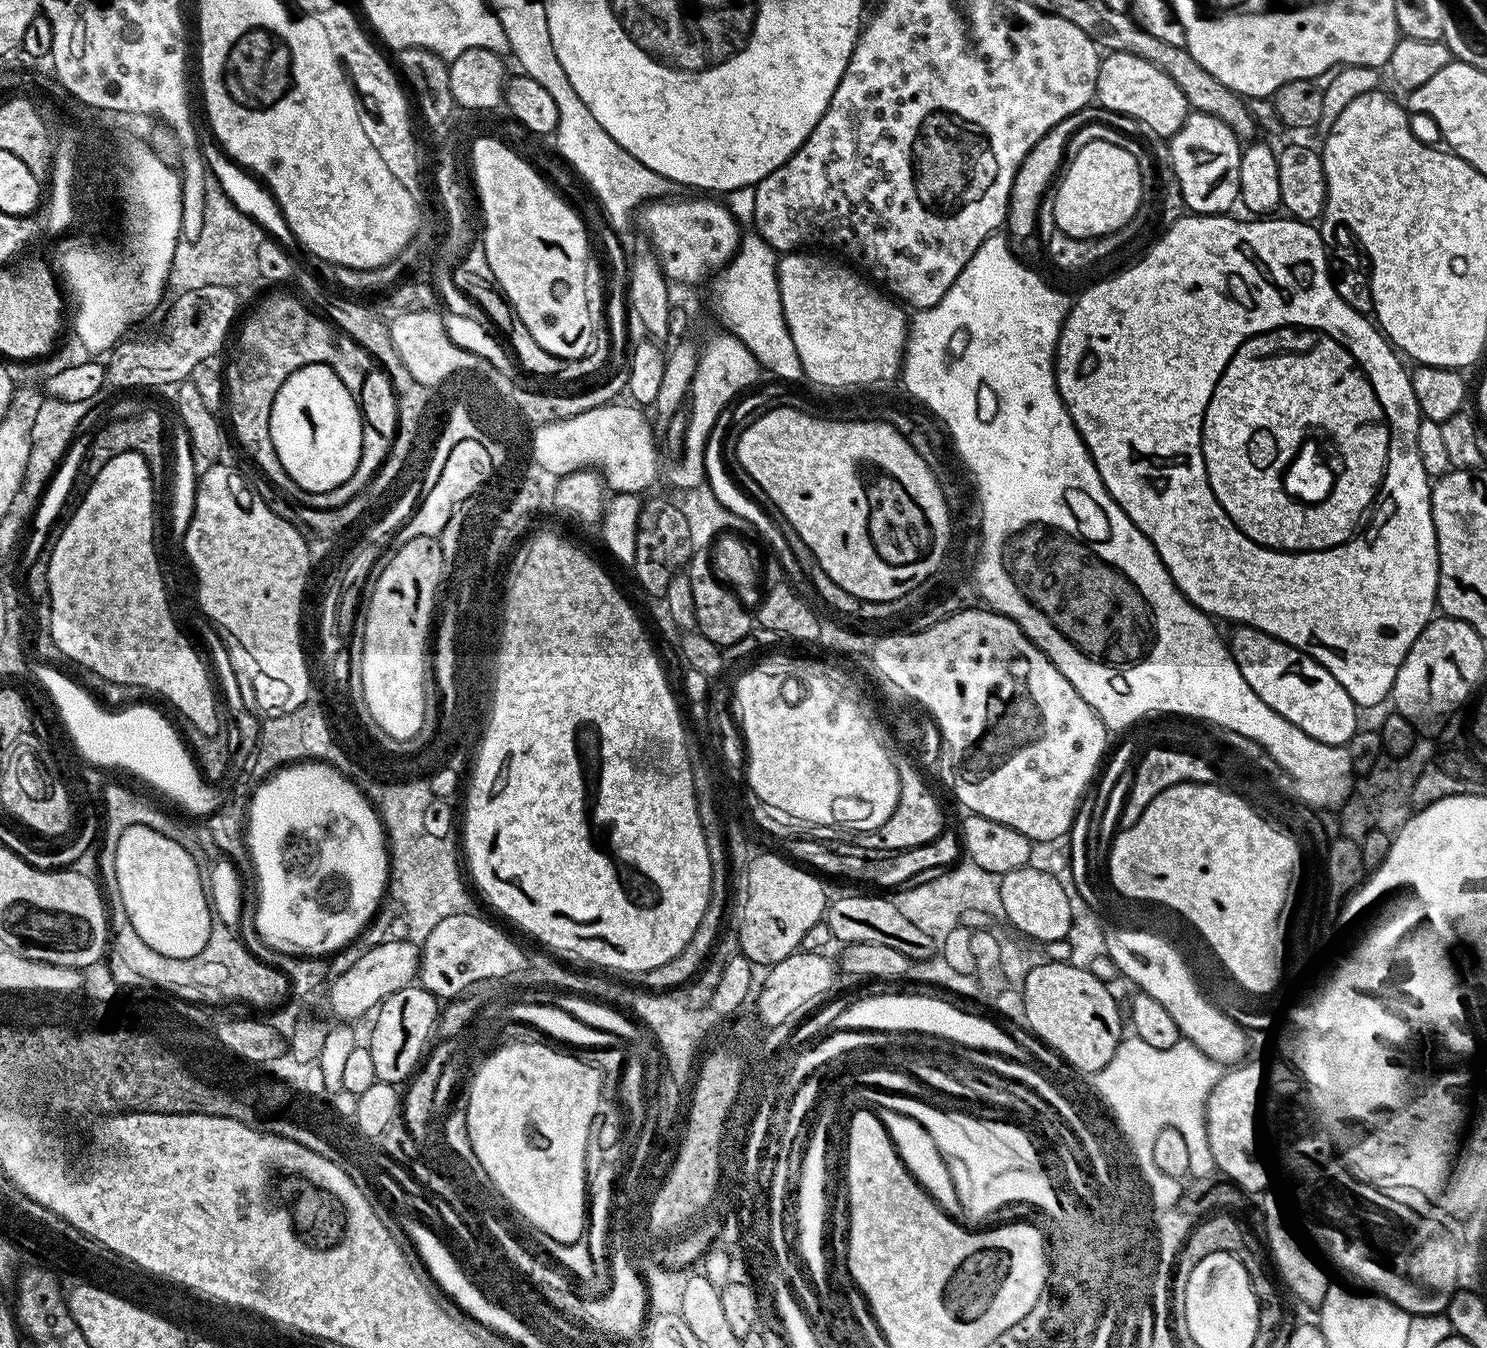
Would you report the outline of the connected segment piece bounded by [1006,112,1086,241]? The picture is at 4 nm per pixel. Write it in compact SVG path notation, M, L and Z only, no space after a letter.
M1075 112L1066 118L1062 118L1062 122L1058 122L1050 130L1046 130L1046 134L1042 134L1042 138L1038 138L1036 145L1022 158L1022 162L1016 168L1016 173L1014 174L1006 217L1006 232L1013 241L1024 240L1028 235L1031 234L1032 236L1037 231L1039 210L1042 206L1043 198L1050 192L1062 165L1065 163L1066 142L1085 122L1086 116L1084 112Z

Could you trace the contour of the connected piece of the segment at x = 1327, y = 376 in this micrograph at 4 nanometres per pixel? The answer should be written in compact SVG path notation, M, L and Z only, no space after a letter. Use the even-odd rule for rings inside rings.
M1272 332L1272 336L1260 336L1260 340L1252 340L1252 344L1248 344L1248 348L1240 348L1240 356L1236 356L1236 360L1232 360L1232 368L1228 368L1228 376L1224 376L1224 380L1220 380L1220 388L1216 388L1216 396L1211 396L1212 408L1205 410L1208 414L1208 432L1203 429L1200 432L1200 445L1204 455L1206 474L1210 482L1210 490L1214 494L1214 498L1218 498L1222 510L1226 510L1226 514L1234 522L1234 526L1238 526L1238 530L1242 530L1242 534L1246 534L1246 538L1262 545L1263 548L1277 548L1279 552L1321 552L1327 548L1336 548L1339 544L1345 544L1347 540L1352 539L1357 531L1356 523L1360 519L1362 519L1361 521L1365 519L1364 511L1368 507L1370 507L1369 509L1373 507L1380 490L1380 484L1384 481L1384 473L1388 471L1388 462L1384 458L1384 448L1388 448L1388 424L1384 424L1384 420L1388 420L1388 412L1384 412L1384 404L1380 404L1380 400L1376 400L1377 391L1376 380L1372 380L1368 368L1364 368L1364 364L1360 364L1360 356L1356 356L1356 360L1348 360L1348 352L1344 352L1344 348L1336 348L1336 344L1332 344L1332 340L1324 340L1324 336L1312 336L1312 332ZM1280 424L1340 424L1340 452L1344 452L1344 436L1348 436L1348 440L1352 440L1352 464L1344 464L1344 476L1340 476L1340 484L1336 484L1336 492L1332 492L1332 500L1328 500L1328 504L1320 504L1320 508L1300 508L1300 504L1292 504L1292 500L1284 500L1284 496L1280 496L1280 484L1276 484L1276 468L1268 468L1268 464L1264 464L1264 460L1260 460L1260 456L1256 456L1256 452L1248 452L1248 448L1244 448L1244 444L1248 444L1248 440L1252 440L1252 444L1256 444L1256 440L1260 440L1260 448L1264 448L1264 440L1268 440L1268 436L1272 436L1272 432L1280 432Z

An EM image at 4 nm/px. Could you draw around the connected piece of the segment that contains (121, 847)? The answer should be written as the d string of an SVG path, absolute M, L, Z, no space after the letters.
M128 824L118 838L118 850L114 858L114 870L118 870L118 894L122 894L122 906L126 906L126 918L134 926L138 938L166 958L190 958L202 954L200 944L208 936L208 908L204 908L204 896L200 896L197 871L200 864L175 837L158 834L150 826Z

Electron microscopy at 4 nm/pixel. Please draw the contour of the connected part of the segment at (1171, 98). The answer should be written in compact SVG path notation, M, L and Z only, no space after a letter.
M1125 52L1107 53L1100 61L1095 99L1112 112L1133 116L1140 124L1145 124L1156 136L1171 138L1186 122L1190 113L1186 94L1178 90L1174 78L1162 74L1158 66L1150 66L1142 58Z

